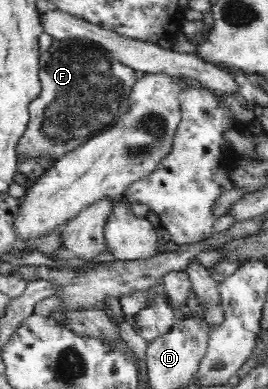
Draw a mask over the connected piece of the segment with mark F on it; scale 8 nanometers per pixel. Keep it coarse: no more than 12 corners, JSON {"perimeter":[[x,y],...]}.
{"perimeter":[[88,39],[39,56],[20,157],[60,159],[110,128],[138,82]]}

